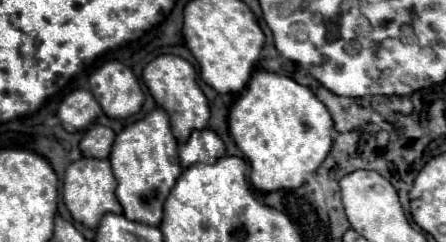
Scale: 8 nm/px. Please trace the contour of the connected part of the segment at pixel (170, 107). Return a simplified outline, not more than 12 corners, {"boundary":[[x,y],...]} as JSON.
{"boundary":[[163,54],[143,82],[183,144],[207,128],[209,104],[195,68]]}

